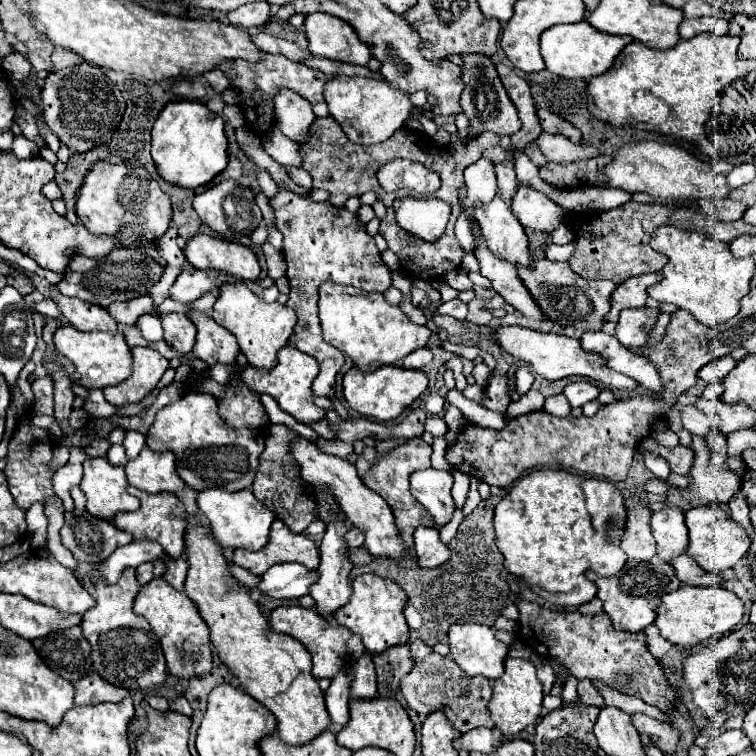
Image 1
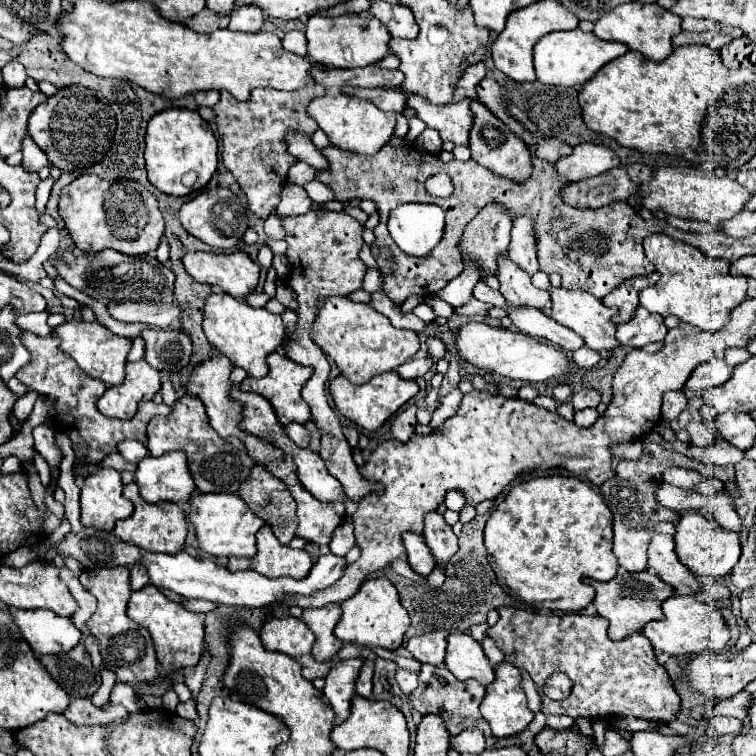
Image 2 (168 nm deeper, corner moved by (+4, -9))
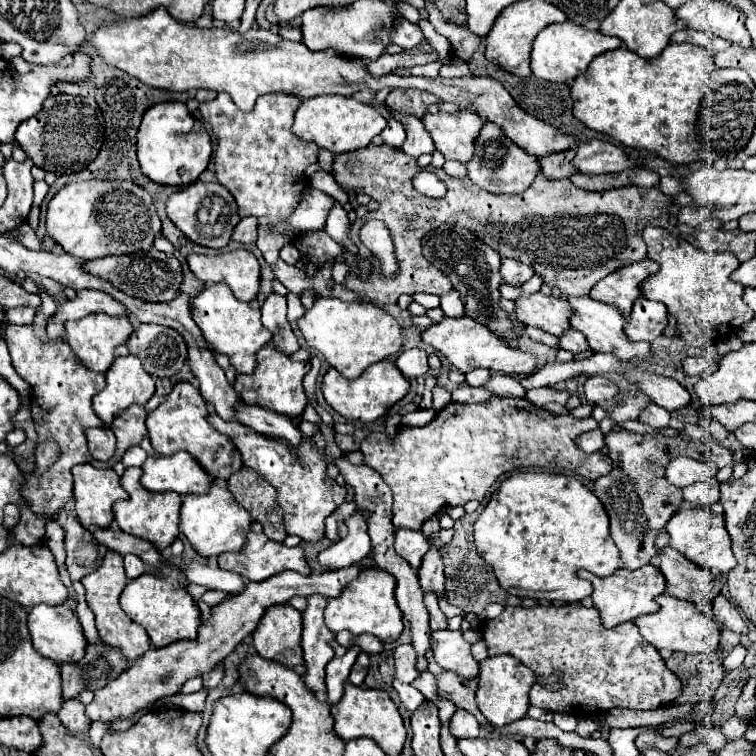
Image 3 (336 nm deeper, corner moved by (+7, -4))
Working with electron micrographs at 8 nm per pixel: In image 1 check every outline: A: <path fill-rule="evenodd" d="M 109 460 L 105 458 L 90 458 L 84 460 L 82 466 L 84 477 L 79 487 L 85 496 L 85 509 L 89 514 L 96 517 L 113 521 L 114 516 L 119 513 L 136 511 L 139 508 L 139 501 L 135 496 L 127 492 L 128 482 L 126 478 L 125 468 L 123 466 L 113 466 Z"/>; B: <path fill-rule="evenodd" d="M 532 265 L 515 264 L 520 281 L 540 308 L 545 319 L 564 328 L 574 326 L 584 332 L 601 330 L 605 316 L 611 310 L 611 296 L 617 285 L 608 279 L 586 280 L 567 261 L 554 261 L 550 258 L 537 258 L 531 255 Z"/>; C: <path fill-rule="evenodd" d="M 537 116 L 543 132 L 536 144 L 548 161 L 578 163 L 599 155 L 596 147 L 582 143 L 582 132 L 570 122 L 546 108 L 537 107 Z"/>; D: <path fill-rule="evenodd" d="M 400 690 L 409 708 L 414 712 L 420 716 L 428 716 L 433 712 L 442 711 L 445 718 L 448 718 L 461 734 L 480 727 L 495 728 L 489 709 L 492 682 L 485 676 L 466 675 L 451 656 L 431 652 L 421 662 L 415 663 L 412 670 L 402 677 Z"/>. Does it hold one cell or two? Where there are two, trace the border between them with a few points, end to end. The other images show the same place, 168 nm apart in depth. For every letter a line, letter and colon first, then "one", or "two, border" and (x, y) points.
A: one
B: one
C: two, border (543, 131), (563, 134), (573, 143), (581, 143)
D: one

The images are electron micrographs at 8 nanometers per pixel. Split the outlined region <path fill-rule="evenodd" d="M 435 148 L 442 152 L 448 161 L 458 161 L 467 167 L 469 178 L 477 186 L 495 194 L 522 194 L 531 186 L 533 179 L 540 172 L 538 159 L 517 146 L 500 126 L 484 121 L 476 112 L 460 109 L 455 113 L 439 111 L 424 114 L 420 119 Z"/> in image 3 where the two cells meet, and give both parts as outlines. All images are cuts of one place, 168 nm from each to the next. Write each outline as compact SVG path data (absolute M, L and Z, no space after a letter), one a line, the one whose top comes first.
M460 109L455 113L439 111L435 114L424 114L420 119L433 142L435 148L442 152L448 161L467 163L473 155L474 139L477 138L484 119L476 112Z
M485 121L479 135L474 139L473 155L467 163L467 174L477 186L495 194L522 194L531 186L540 172L538 159L517 146L500 126Z

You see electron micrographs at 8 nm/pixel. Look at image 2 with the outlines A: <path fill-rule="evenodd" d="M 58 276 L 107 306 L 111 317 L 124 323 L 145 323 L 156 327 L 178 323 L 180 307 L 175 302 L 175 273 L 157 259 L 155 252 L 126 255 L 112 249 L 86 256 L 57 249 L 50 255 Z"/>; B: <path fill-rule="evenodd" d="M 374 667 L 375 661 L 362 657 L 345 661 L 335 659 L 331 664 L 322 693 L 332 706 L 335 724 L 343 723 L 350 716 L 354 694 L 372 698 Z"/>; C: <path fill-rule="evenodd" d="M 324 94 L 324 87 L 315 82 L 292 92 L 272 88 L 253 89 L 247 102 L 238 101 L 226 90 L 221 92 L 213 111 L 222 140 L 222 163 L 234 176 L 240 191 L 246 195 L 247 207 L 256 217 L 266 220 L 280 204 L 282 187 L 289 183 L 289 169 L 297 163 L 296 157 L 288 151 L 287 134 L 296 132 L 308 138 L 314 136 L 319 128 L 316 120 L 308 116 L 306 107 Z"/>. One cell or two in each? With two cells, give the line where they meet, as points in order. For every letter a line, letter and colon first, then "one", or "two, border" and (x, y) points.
A: two, border (174, 302), (111, 302), (107, 306)
B: two, border (365, 660), (361, 664), (355, 678), (355, 693)
C: one

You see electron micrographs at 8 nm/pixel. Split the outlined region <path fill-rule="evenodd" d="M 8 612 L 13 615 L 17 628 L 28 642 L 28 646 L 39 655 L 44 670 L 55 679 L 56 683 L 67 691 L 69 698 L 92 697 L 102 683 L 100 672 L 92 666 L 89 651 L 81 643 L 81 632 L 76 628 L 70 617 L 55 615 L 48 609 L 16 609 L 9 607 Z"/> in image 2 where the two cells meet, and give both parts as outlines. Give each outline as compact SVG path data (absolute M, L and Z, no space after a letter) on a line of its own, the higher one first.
M6 608L35 655L68 653L81 642L81 632L70 617L55 615L48 609Z
M81 642L68 653L39 658L44 670L67 691L69 698L91 698L102 683L100 672L92 666L89 651Z

